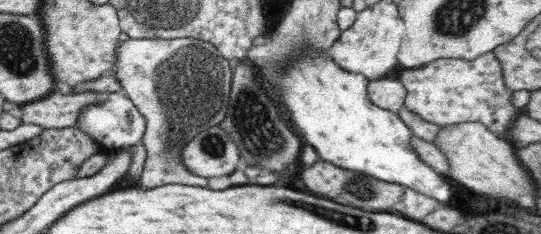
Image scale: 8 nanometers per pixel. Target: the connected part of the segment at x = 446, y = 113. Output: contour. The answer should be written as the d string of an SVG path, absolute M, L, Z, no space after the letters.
M491 51L483 53L474 59L435 59L419 68L405 68L398 75L399 83L405 87L405 99L403 105L422 119L439 126L451 126L462 122L478 122L486 126L499 138L510 143L507 137L507 129L511 126L512 120L523 109L516 109L511 104L511 91L503 82L502 72L498 60L494 58Z

